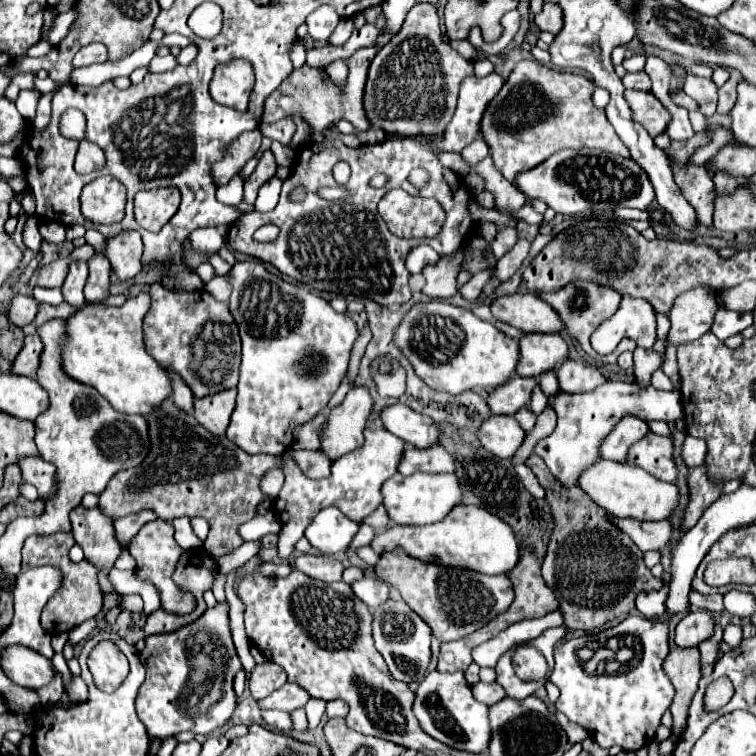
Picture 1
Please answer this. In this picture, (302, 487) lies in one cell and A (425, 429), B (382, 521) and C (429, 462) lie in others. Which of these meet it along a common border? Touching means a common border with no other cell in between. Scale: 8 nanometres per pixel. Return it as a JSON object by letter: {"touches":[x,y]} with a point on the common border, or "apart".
{"A":{"touches":[395,435]},"B":{"touches":[371,513]},"C":{"touches":[402,457]}}

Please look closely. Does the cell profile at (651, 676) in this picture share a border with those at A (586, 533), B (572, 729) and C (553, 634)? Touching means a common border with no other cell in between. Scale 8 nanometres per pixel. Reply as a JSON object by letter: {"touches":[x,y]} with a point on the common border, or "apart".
{"A":{"touches":[626,616]},"B":{"touches":[573,722]},"C":{"touches":[560,641]}}

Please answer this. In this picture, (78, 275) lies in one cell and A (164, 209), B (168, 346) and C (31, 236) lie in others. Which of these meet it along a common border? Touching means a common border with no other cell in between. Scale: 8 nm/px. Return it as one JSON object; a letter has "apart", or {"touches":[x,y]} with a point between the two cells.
{"A":"apart","B":"apart","C":"apart"}

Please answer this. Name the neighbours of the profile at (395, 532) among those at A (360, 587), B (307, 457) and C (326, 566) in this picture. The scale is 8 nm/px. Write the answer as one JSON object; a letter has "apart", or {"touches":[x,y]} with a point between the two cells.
{"A":"apart","B":"apart","C":"apart"}

